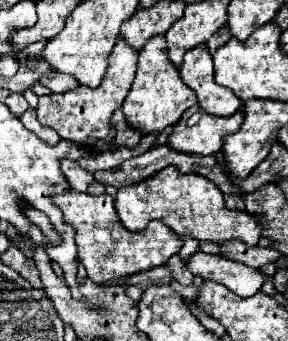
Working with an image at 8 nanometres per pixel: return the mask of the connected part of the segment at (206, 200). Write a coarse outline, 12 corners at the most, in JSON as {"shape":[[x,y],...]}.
{"shape":[[167,167],[121,187],[129,231],[159,219],[177,235],[253,247],[261,225],[215,183]]}

